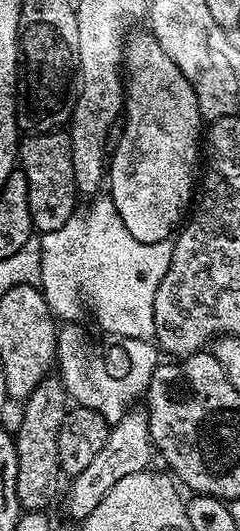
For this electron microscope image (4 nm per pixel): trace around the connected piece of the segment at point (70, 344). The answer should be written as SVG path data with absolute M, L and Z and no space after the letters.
M67 322L57 330L57 357L55 359L57 372L64 384L65 393L79 406L91 408L99 412L109 425L117 423L134 407L134 402L144 395L148 389L151 376L161 362L161 352L157 344L150 339L134 340L130 337L120 339L120 346L128 354L128 370L122 379L95 376L86 366L83 354L87 348L87 336L77 322Z

